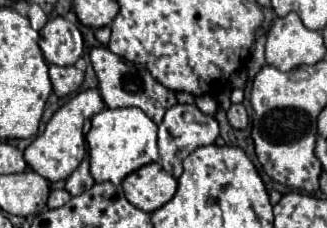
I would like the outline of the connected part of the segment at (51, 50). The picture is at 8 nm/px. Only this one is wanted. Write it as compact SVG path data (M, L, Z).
M63 16L51 18L39 30L39 46L49 64L71 66L83 54L83 36L79 28Z

